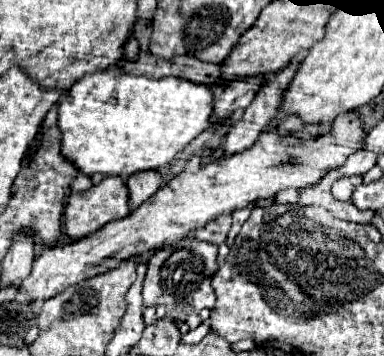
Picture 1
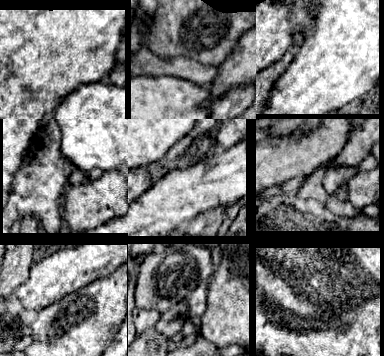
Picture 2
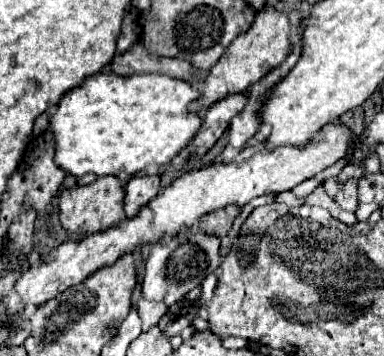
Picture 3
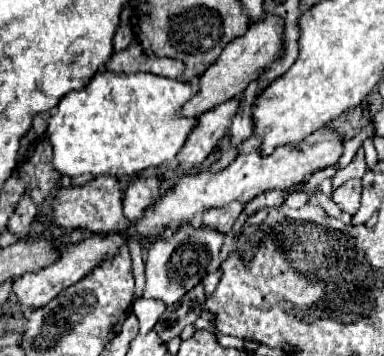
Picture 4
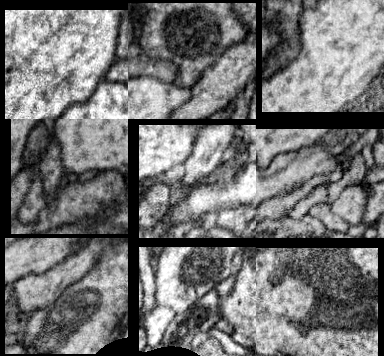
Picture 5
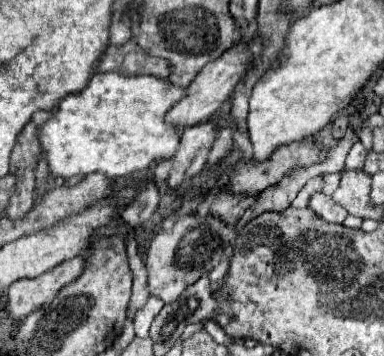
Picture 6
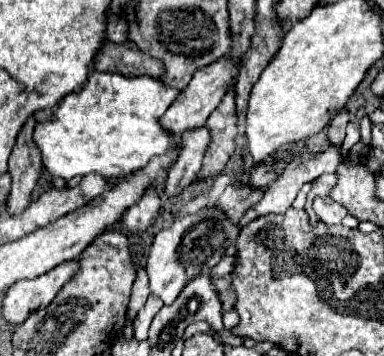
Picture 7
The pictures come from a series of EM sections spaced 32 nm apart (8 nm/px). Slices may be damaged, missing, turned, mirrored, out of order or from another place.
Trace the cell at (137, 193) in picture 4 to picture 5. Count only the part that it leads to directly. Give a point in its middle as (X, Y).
(154, 203)

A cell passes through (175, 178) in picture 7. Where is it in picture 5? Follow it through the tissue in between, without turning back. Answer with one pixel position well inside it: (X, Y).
(215, 138)

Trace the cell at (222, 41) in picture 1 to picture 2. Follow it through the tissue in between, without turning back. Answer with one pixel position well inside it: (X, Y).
(203, 10)

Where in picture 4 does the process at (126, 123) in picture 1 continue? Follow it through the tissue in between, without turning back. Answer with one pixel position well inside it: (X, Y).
(119, 125)

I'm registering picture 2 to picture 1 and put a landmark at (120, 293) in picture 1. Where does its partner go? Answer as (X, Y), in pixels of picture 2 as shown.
(118, 300)

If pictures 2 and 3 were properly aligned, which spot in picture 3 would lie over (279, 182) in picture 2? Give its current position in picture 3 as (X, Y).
(284, 189)

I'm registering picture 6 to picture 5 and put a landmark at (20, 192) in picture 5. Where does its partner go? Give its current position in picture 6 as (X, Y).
(10, 196)

